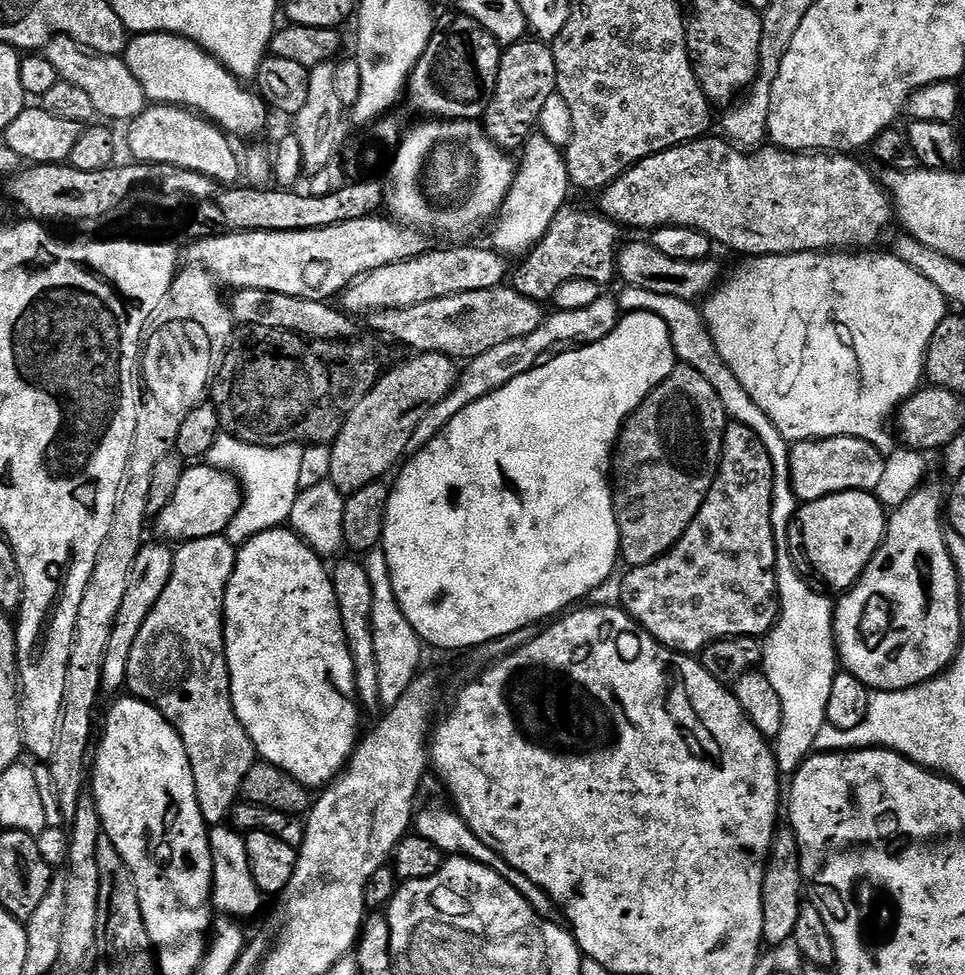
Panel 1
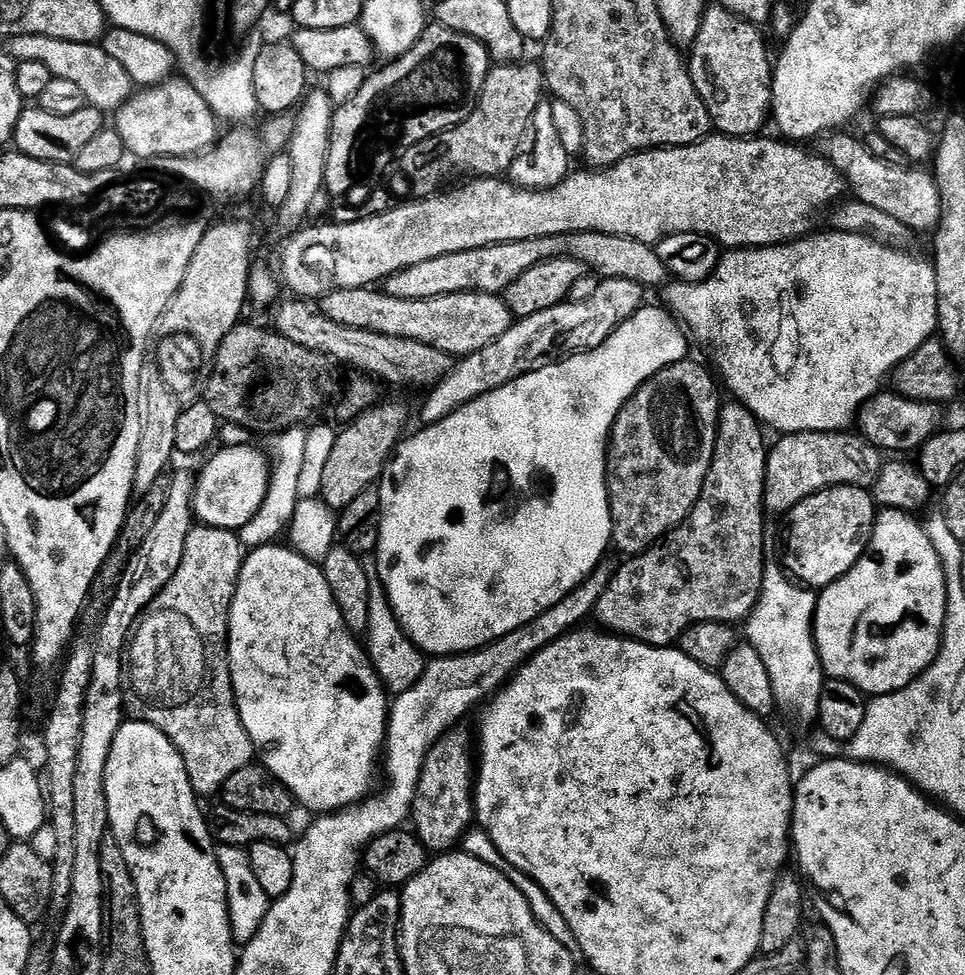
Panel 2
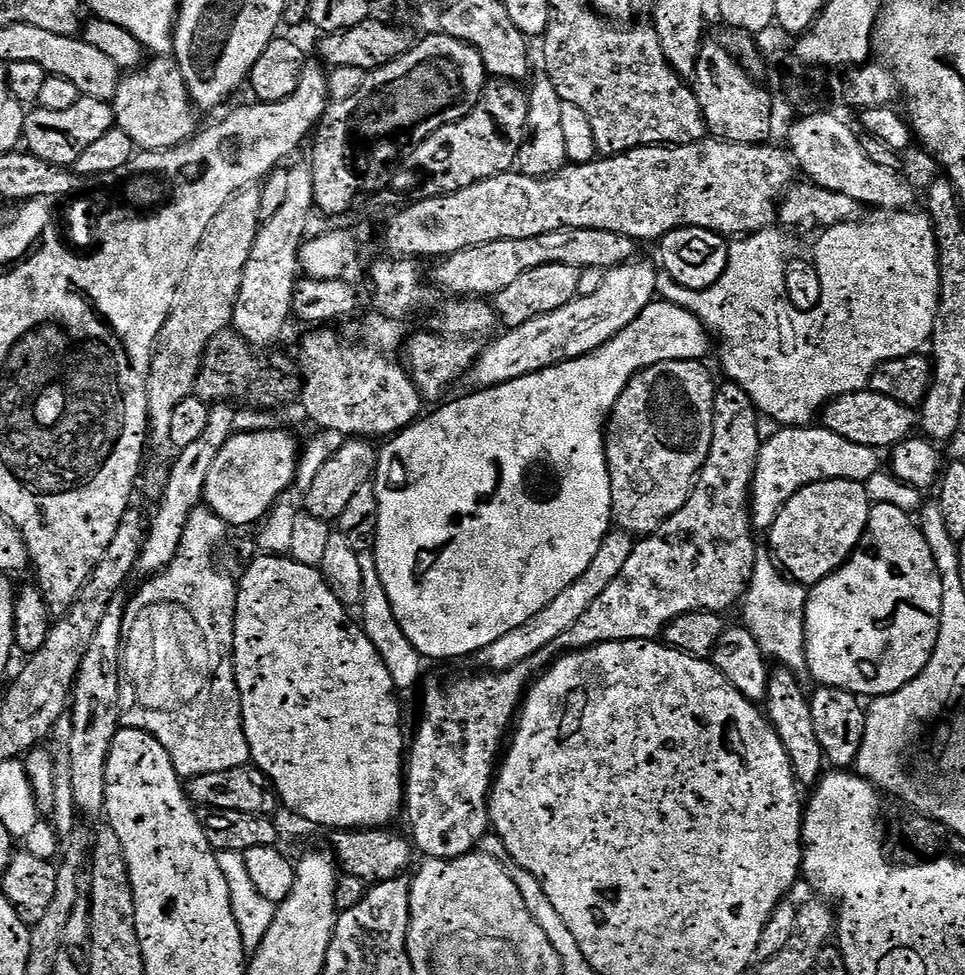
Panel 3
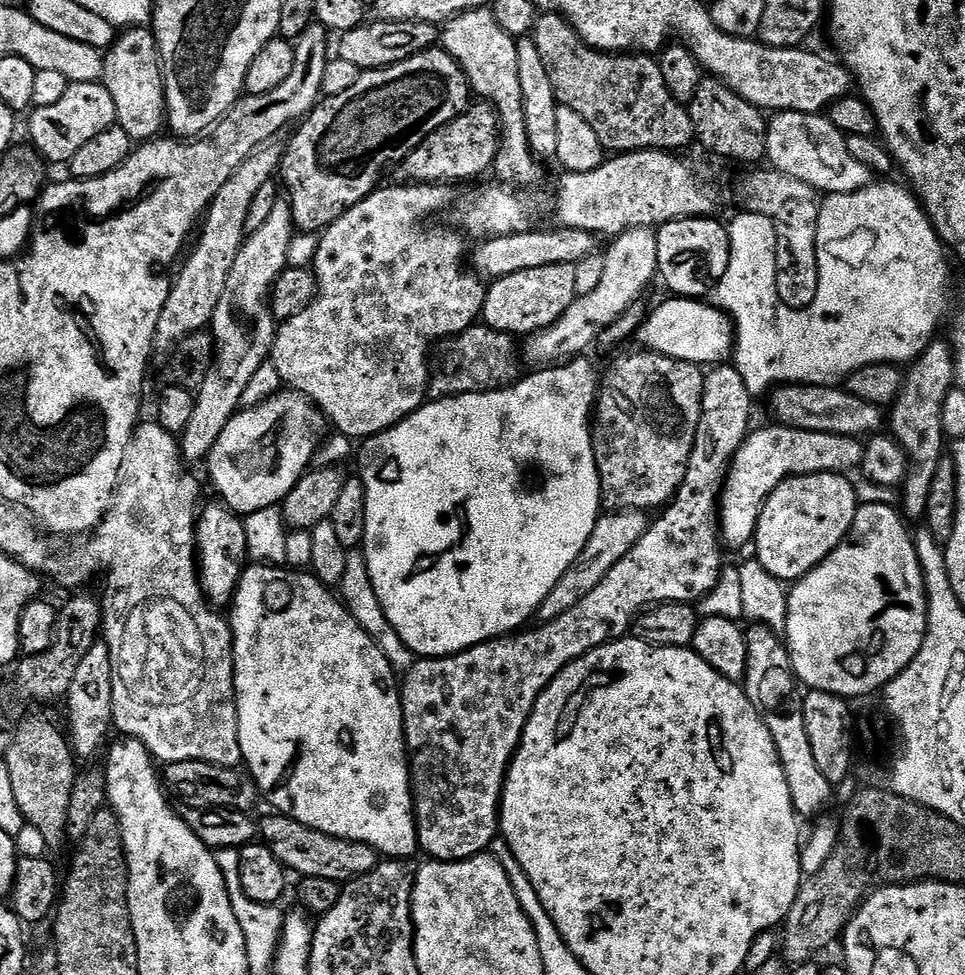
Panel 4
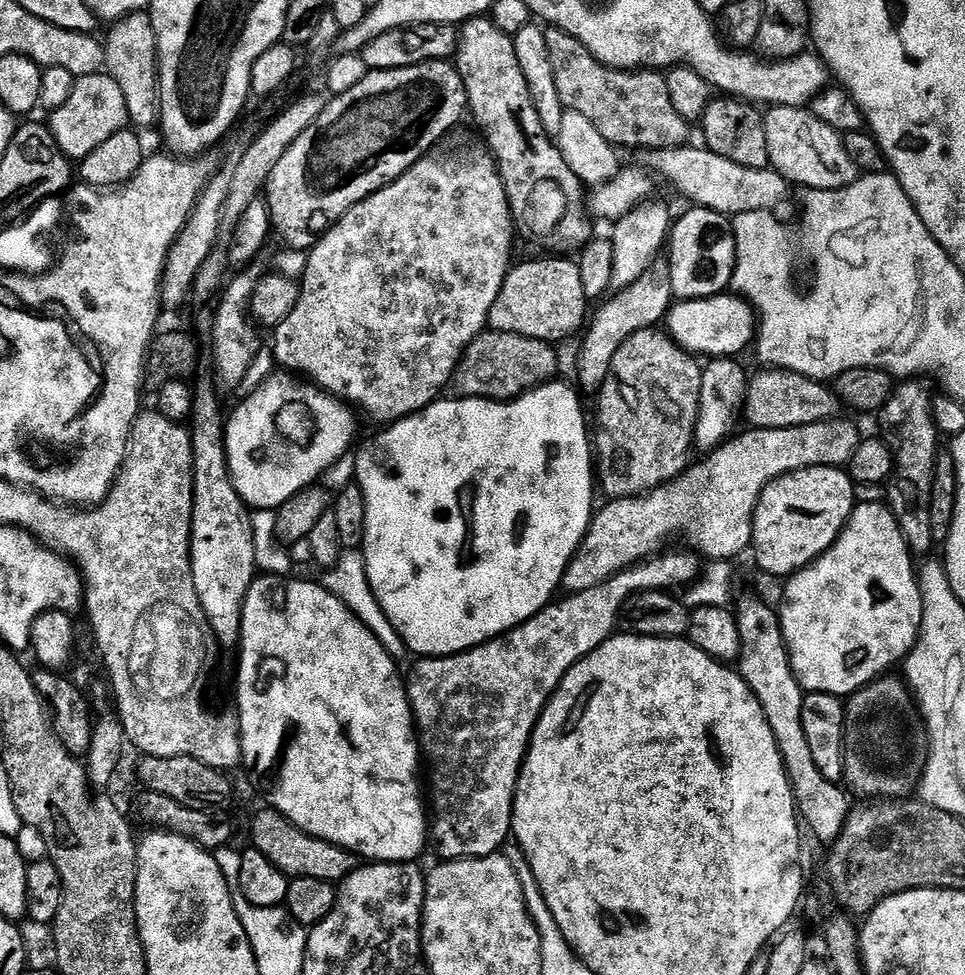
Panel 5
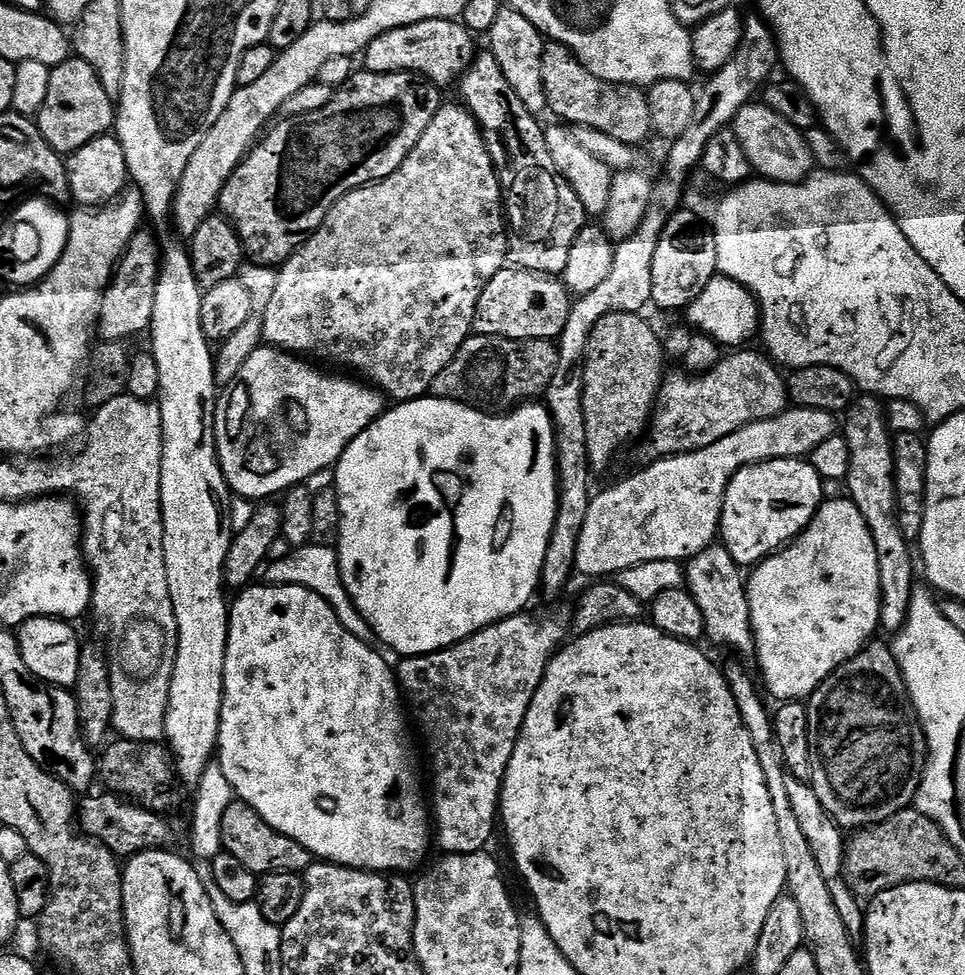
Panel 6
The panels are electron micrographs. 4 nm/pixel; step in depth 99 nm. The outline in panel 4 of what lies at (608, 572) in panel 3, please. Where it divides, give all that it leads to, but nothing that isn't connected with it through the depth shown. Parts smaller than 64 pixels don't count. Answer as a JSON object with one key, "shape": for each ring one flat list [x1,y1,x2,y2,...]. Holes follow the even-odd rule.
{"shape":[[616,510,613,513,613,516,601,515,596,521,596,529,588,539,584,552,577,558,571,570,560,579,558,586,554,586,552,593,544,599,544,605,540,607,538,613,541,621,556,620,574,606,578,606,578,602,582,602,582,598,586,598,590,590,594,590,604,581,612,567,622,558,626,558,630,550,634,550,636,543,643,538,650,527,649,517,644,517,647,515,643,511]]}

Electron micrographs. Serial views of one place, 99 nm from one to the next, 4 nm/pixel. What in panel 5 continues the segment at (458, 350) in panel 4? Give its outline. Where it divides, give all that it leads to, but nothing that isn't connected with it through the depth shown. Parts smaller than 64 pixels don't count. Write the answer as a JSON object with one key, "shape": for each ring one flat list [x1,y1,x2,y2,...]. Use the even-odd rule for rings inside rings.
{"shape":[[485,330,464,352,452,376,451,387,460,398,507,402,523,396,540,385,557,379,556,352,546,340,526,338,522,334]]}

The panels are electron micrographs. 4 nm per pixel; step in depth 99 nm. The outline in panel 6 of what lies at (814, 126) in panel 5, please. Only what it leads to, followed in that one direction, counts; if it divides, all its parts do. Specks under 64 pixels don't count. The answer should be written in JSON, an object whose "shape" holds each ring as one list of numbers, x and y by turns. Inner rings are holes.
{"shape":[[763,102,742,106,734,121,734,131,753,169,761,172,759,175,763,179,774,180,778,184,798,184,813,175,814,159,807,135,767,108]]}

